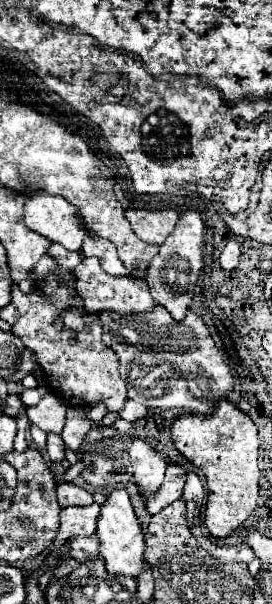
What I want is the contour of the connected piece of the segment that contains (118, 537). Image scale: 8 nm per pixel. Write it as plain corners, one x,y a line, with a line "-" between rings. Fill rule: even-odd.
124,488
112,490
108,494
108,500
102,506
100,516
98,516
98,540
100,540
100,554
110,574
122,574
122,576
132,576
132,578
138,578
142,574
144,564
146,564
144,562
146,540
144,540
140,520
130,504
130,496

